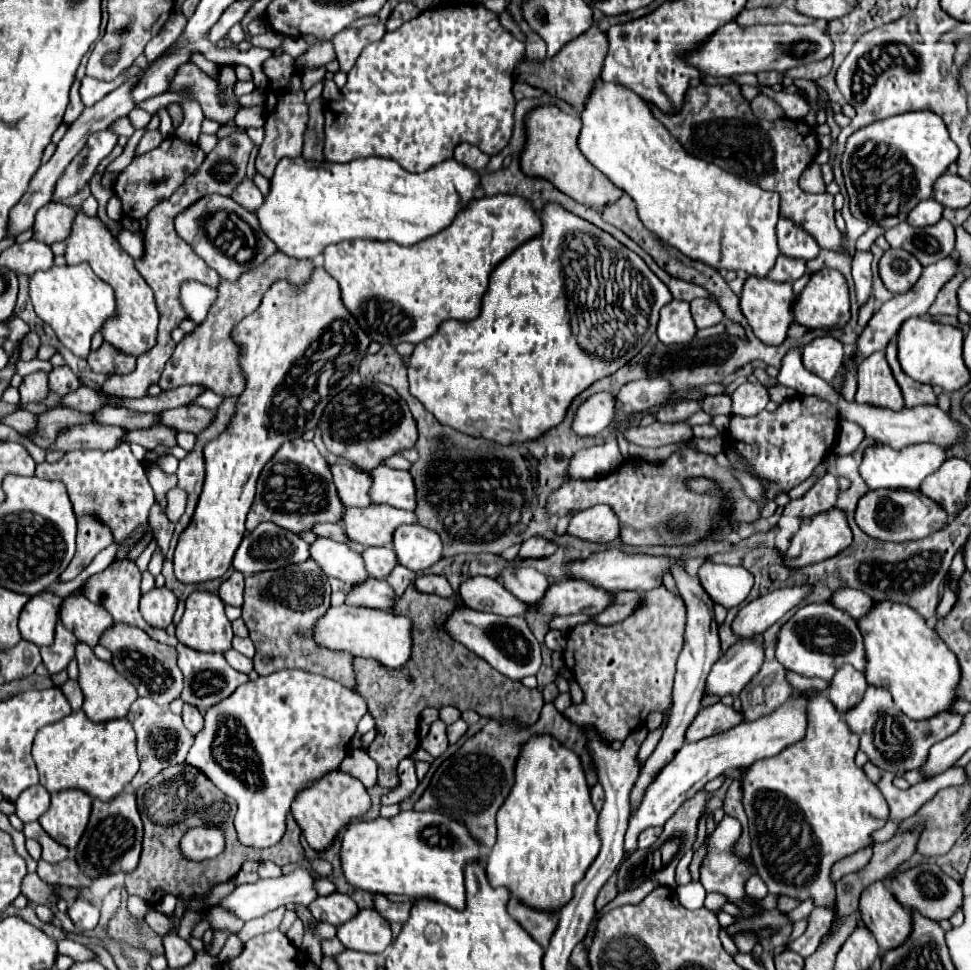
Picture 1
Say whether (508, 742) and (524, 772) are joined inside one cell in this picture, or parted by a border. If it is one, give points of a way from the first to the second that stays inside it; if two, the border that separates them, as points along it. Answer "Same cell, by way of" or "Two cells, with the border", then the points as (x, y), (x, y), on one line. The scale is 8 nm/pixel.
Two cells, with the border (508, 795), (511, 786), (513, 786), (514, 765), (518, 753), (521, 751), (521, 746), (526, 742), (526, 739), (535, 734)

